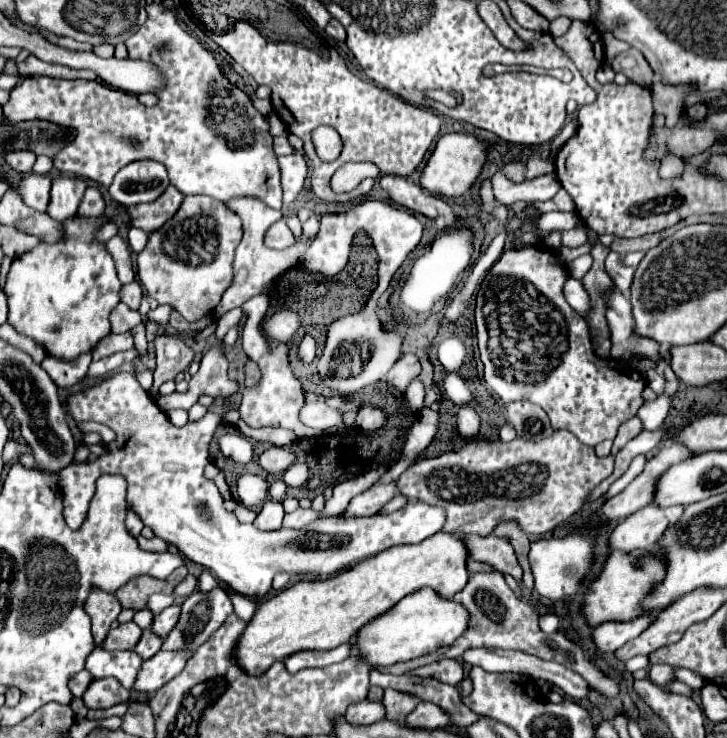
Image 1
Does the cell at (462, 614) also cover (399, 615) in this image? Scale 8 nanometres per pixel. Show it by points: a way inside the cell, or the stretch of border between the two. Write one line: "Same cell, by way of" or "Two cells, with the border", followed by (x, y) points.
Same cell, by way of (413, 625)

